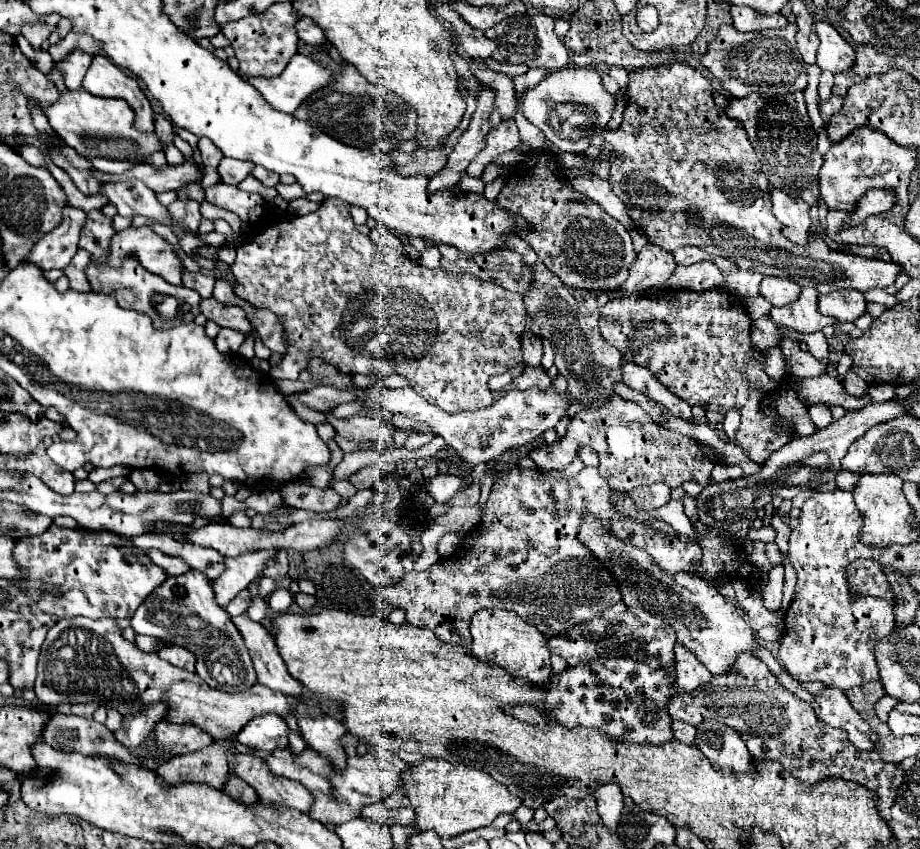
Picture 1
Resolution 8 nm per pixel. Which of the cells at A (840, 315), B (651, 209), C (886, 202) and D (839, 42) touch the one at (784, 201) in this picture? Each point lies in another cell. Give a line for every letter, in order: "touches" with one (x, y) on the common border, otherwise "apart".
A: apart
B: touches (782, 224)
C: apart
D: apart

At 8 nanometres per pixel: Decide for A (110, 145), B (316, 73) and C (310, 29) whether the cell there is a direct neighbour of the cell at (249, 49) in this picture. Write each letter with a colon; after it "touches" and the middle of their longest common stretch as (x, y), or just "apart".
A: apart
B: touches (275, 75)
C: touches (296, 29)

